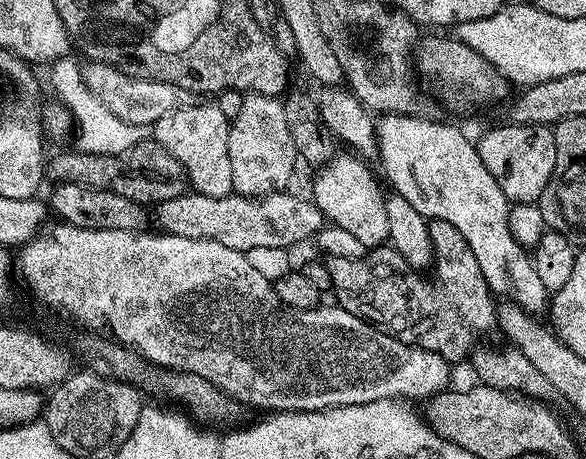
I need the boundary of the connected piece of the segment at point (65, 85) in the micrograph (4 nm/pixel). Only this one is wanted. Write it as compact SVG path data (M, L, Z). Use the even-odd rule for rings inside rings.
M66 56L52 63L53 90L58 94L60 105L64 106L73 116L75 123L75 138L77 134L76 149L83 154L118 154L135 144L146 141L150 137L151 130L148 126L139 124L127 124L91 92L91 88L83 80L81 71L82 63L76 62L73 56Z

